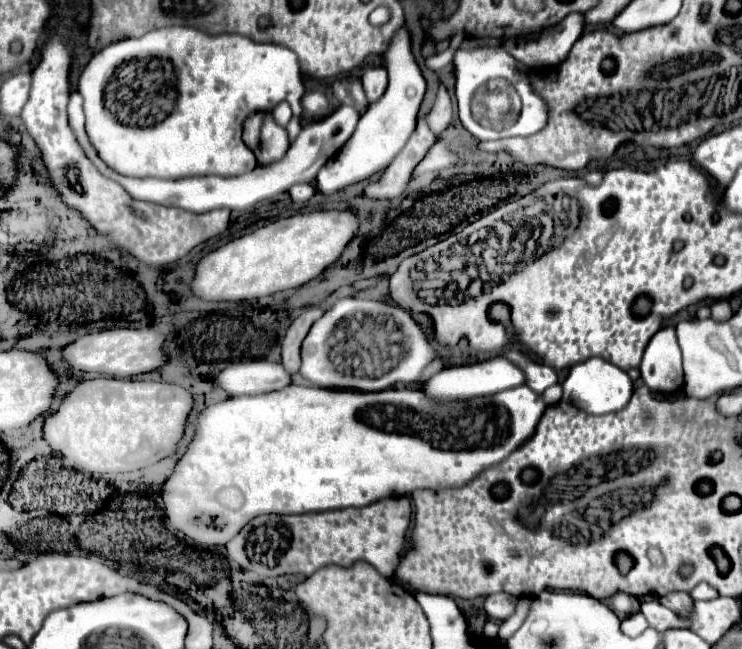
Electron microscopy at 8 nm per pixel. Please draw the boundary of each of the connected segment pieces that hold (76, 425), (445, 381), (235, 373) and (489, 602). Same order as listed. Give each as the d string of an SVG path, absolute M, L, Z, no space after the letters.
M116 378L82 380L62 398L56 412L46 414L42 438L76 468L88 472L130 472L174 452L190 408L192 396L176 384Z
M498 356L498 358L490 358L486 362L478 362L478 364L444 368L438 374L434 374L432 378L428 378L426 382L422 382L420 390L426 392L426 396L430 396L430 400L472 400L474 396L492 396L494 392L510 390L510 388L524 386L524 384L526 384L524 372L510 360Z
M244 360L232 362L216 376L216 384L222 386L230 396L240 394L266 394L280 390L290 384L290 374L282 364L272 364L266 360Z
M492 594L486 598L484 602L484 610L488 612L488 616L492 620L506 620L508 616L512 616L514 608L516 608L518 598L510 596L510 594Z

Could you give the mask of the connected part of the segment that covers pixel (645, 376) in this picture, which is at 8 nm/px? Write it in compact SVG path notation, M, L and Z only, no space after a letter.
M674 326L660 328L656 336L648 342L640 364L640 372L644 384L652 392L670 396L682 388L684 372Z

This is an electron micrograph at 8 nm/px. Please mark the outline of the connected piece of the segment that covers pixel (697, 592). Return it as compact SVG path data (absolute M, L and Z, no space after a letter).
M700 583L691 591L691 596L695 601L711 600L717 598L719 594L707 583Z

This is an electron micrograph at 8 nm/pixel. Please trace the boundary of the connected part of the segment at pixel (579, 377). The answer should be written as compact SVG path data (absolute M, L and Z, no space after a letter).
M590 358L582 364L576 364L570 368L568 378L562 382L564 394L562 400L568 404L574 404L578 410L584 410L588 414L610 414L626 408L634 394L634 382L632 378L618 366L602 360L602 358Z

